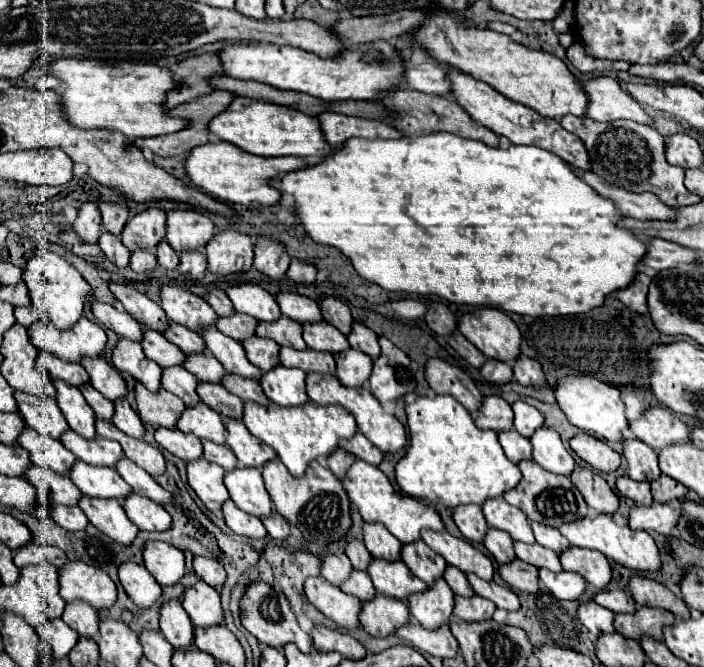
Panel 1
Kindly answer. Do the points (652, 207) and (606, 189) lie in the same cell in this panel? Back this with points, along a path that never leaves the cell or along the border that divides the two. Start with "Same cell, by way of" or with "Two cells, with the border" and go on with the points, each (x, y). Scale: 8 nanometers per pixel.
Same cell, by way of (645, 204)

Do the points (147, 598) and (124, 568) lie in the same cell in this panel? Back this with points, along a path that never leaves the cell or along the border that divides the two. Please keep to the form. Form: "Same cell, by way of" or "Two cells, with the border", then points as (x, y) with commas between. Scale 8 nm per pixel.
Same cell, by way of (143, 583)

